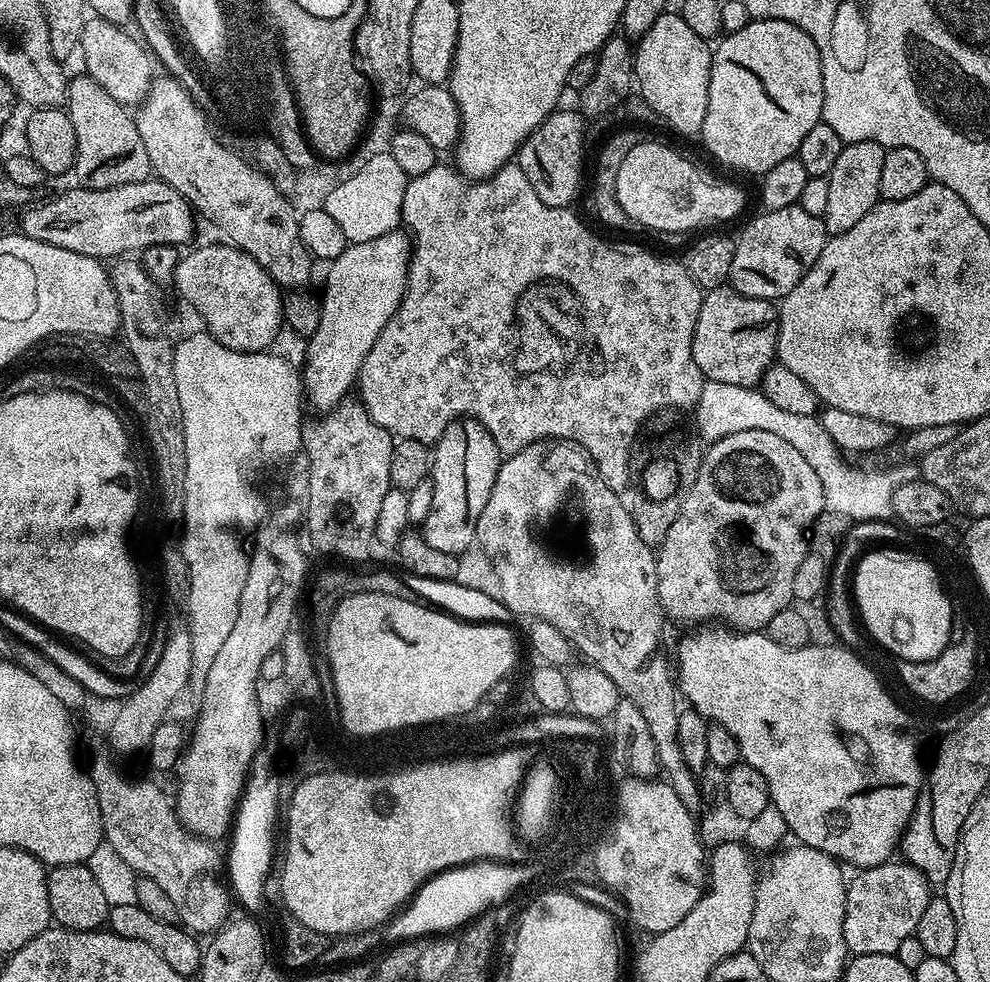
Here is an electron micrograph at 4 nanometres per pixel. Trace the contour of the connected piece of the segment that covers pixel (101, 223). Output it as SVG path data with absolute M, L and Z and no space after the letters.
M159 178L106 190L73 186L69 192L41 204L33 203L19 214L19 231L23 235L50 246L62 246L62 250L74 250L74 254L93 256L101 262L107 261L107 256L124 258L159 244L181 246L196 228L192 221L194 209L188 199Z

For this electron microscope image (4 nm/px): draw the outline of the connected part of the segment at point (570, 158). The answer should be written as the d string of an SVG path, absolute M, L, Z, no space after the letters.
M557 110L549 114L520 147L518 163L522 174L534 186L534 194L546 202L546 206L567 208L580 188L580 175L584 172L584 123L579 111Z

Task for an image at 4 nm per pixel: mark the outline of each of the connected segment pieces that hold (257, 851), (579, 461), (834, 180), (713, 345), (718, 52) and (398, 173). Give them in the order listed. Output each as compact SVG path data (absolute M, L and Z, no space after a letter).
M272 728L267 729L264 733L264 743L261 744L260 748L258 749L258 751L255 752L255 756L252 759L251 762L251 770L248 772L248 780L244 786L244 792L243 794L240 796L240 801L237 804L237 811L236 811L236 815L233 819L233 827L232 827L232 831L230 834L230 841L232 840L231 844L230 844L230 850L229 852L226 852L226 876L228 879L228 884L231 890L231 893L233 894L233 897L236 898L237 900L250 912L250 914L256 914L256 913L252 913L252 912L258 912L260 911L264 904L264 886L266 884L266 880L268 878L268 874L270 872L270 868L272 866L272 860L274 858L274 828L276 826L276 818L278 816L278 806L280 804L280 780L279 778L276 776L276 766L274 764L277 756L278 756L278 746L279 744L282 744L282 738L281 735L278 733L278 735L272 731Z
M572 439L548 440L532 443L530 446L526 446L518 452L513 452L506 459L503 459L499 472L495 476L490 498L487 499L486 506L483 507L482 514L479 515L476 523L476 538L481 549L484 549L489 555L494 568L498 570L498 575L503 583L503 593L506 600L508 600L508 606L514 608L514 616L518 618L526 616L528 620L535 619L550 622L552 626L557 627L558 630L562 631L563 636L571 641L573 649L579 655L581 653L588 658L587 661L593 667L602 670L614 682L621 697L636 705L641 715L643 715L648 729L650 729L658 765L663 773L666 771L668 774L666 775L667 782L690 813L699 813L698 810L701 811L703 807L699 781L695 773L691 772L686 766L685 758L678 747L678 718L680 716L678 694L669 663L667 666L662 654L662 622L664 623L664 615L658 598L656 554L653 547L646 545L644 540L640 538L632 518L622 505L619 493L610 490L606 486L605 480L598 474L596 463L590 457L589 451L581 443L574 442Z
M854 142L845 144L842 154L838 154L838 162L834 162L834 170L828 173L830 182L828 205L824 215L824 229L829 236L837 236L857 222L862 222L866 214L880 200L879 180L882 178L882 162L885 148L878 142Z
M731 286L710 288L704 292L702 310L698 310L698 322L694 326L692 349L694 362L698 362L698 370L702 370L705 380L714 382L730 382L730 386L754 388L766 374L766 370L777 359L776 355L776 322L778 308L771 300L743 296Z
M752 18L742 30L727 33L715 45L710 70L710 98L706 102L706 118L699 139L704 140L714 159L744 172L762 174L799 153L802 138L806 138L806 133L815 124L821 123L823 101L822 62L818 46L814 46L810 34L785 20Z
M391 152L379 154L378 158L371 159L363 166L358 174L336 186L326 198L323 208L330 218L334 218L334 222L338 222L349 244L382 238L382 234L397 231L401 227L402 194L406 194L409 179L402 166L394 162Z

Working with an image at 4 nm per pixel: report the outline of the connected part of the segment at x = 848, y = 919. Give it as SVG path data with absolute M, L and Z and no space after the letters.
M889 862L873 868L865 868L855 873L856 877L847 881L846 912L842 918L842 938L852 956L862 954L894 954L906 938L916 935L918 921L926 911L926 902L930 902L934 892L928 880L914 865L907 862Z

